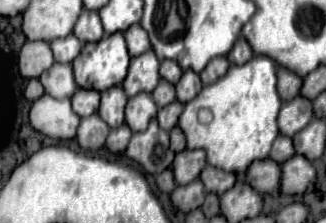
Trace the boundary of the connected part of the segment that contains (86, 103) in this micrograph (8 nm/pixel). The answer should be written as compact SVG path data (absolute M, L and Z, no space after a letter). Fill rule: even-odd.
M77 88L77 92L71 96L71 102L73 102L73 110L83 118L83 116L89 116L97 110L97 104L99 104L99 92L93 92L93 90L85 90L85 88Z

